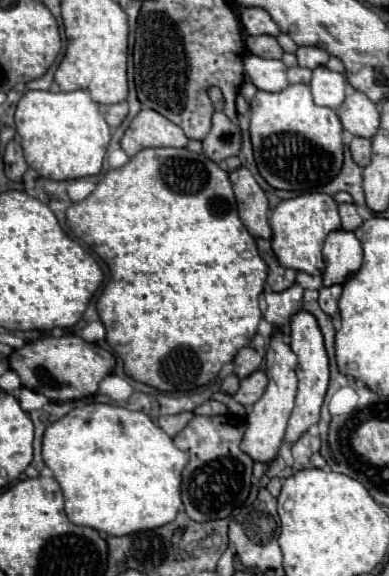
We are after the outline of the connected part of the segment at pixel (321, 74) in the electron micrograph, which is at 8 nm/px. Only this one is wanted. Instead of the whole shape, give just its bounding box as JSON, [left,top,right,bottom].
[310,66,346,108]

